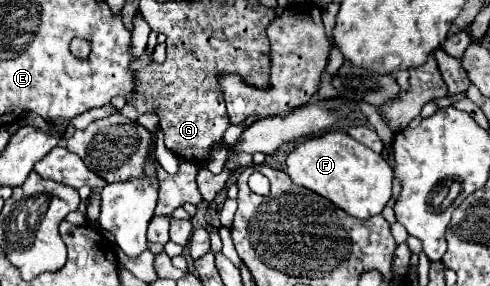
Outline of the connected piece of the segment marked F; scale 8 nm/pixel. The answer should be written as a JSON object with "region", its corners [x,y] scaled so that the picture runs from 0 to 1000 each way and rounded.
{"region":[[[669,458],[612,500],[584,556],[584,605],[604,647],[665,689],[686,724],[731,766],[780,745],[800,689],[800,591],[784,549],[698,458]]]}

